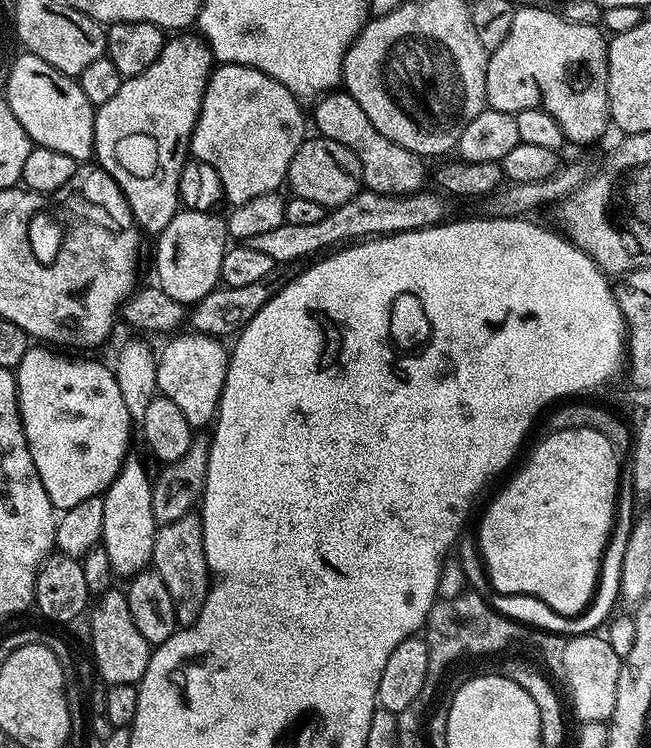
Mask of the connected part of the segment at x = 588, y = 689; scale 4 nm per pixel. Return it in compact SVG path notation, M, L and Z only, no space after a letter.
M581 634L566 639L563 663L566 674L563 683L572 691L572 708L576 711L577 721L599 720L607 722L612 719L614 698L618 694L618 674L622 658L614 654L610 642L600 634Z

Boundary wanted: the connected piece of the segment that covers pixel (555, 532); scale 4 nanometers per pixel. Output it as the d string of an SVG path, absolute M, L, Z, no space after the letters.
M571 428L561 432L549 431L547 435L548 437L533 450L532 457L524 464L524 469L493 498L492 505L485 510L484 517L480 520L478 547L488 573L488 583L495 591L502 593L503 596L533 596L535 600L546 602L546 606L550 606L555 612L560 612L564 616L576 616L588 607L598 588L600 561L604 559L604 549L608 547L608 538L612 535L622 464L616 457L612 443L602 434L598 434L598 430Z

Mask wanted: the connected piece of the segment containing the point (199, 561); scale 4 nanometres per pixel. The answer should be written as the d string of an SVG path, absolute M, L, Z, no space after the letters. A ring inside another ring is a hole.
M189 514L178 518L178 522L159 525L154 538L151 567L166 582L166 591L174 598L174 614L180 628L191 628L206 606L210 573L206 562L204 535L199 515Z

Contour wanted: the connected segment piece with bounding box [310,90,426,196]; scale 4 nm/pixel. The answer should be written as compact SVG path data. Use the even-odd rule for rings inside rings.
M329 90L323 93L323 95L315 101L315 104L316 109L310 112L311 123L312 120L316 123L315 131L319 133L319 135L324 136L327 140L342 142L342 146L346 146L356 152L356 156L362 162L362 174L364 175L363 187L367 189L367 191L392 193L396 196L398 194L418 192L425 187L425 157L406 150L406 146L398 146L398 142L390 142L390 138L386 138L386 134L380 133L374 126L374 122L370 122L370 118L366 118L366 113L362 110L362 106L358 106L358 102L354 102L354 98L349 92L343 90Z

